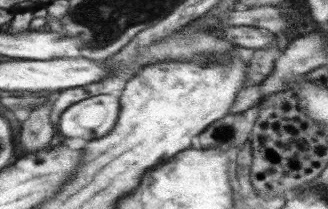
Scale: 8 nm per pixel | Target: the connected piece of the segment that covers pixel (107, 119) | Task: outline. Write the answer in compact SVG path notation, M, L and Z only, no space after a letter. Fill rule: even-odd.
M96 95L70 107L63 113L60 129L66 137L82 137L94 141L108 135L116 125L120 111L119 96Z

